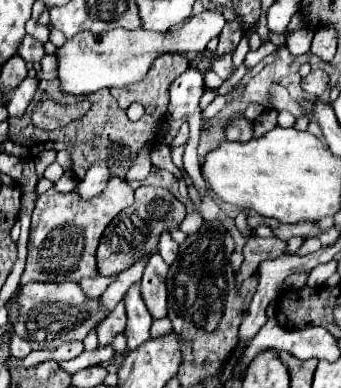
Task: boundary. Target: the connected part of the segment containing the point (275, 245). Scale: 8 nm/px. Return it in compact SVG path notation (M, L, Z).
M252 237L244 247L244 263L236 273L236 283L240 285L242 281L246 281L264 259L276 259L282 255L286 255L286 241L278 237L270 237L270 239Z

